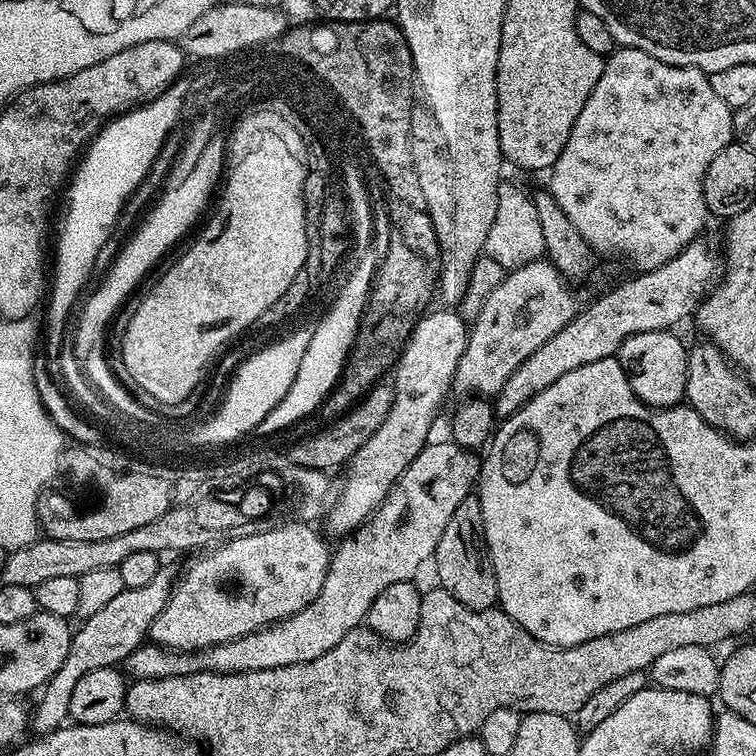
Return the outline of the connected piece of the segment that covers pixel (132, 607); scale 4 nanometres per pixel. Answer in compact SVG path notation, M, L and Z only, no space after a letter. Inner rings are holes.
M161 566L158 574L146 582L146 586L125 588L118 594L118 598L110 598L102 610L87 617L84 625L72 633L70 650L62 662L62 666L49 678L39 693L40 701L36 704L36 714L31 717L31 727L37 728L37 733L47 734L63 728L69 723L70 696L74 694L74 685L82 674L90 674L90 670L102 670L113 666L120 666L128 659L134 649L140 647L149 639L152 624L162 614L174 591L174 576L168 573L168 568Z

